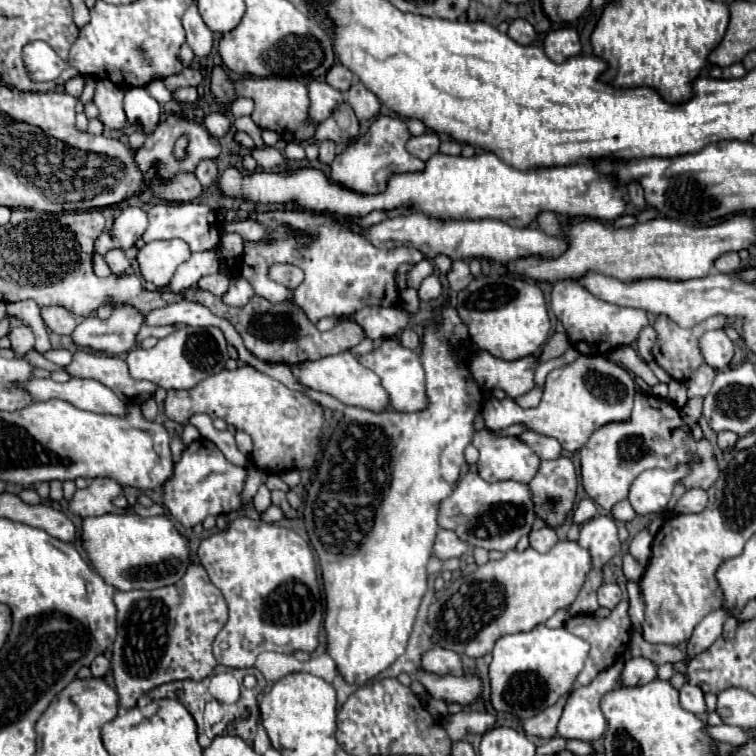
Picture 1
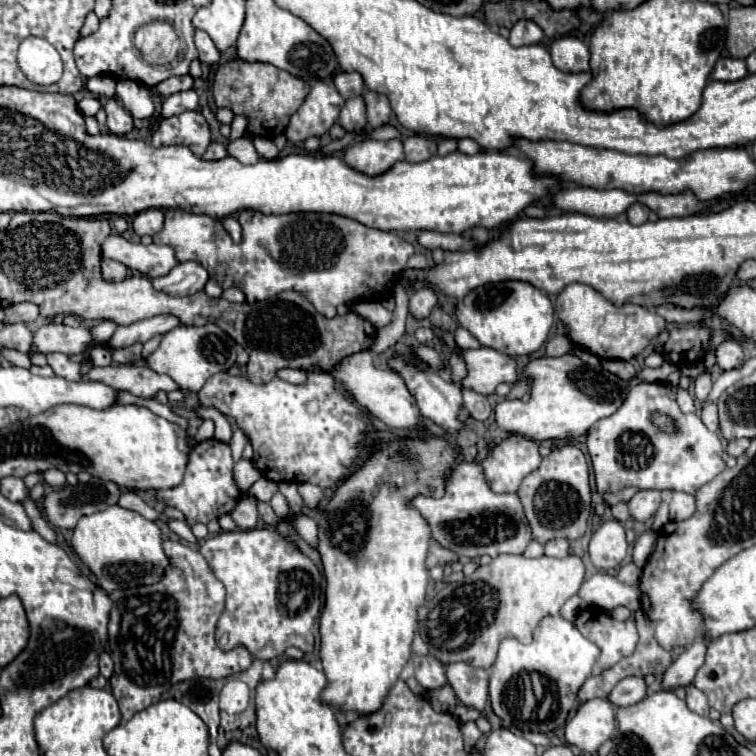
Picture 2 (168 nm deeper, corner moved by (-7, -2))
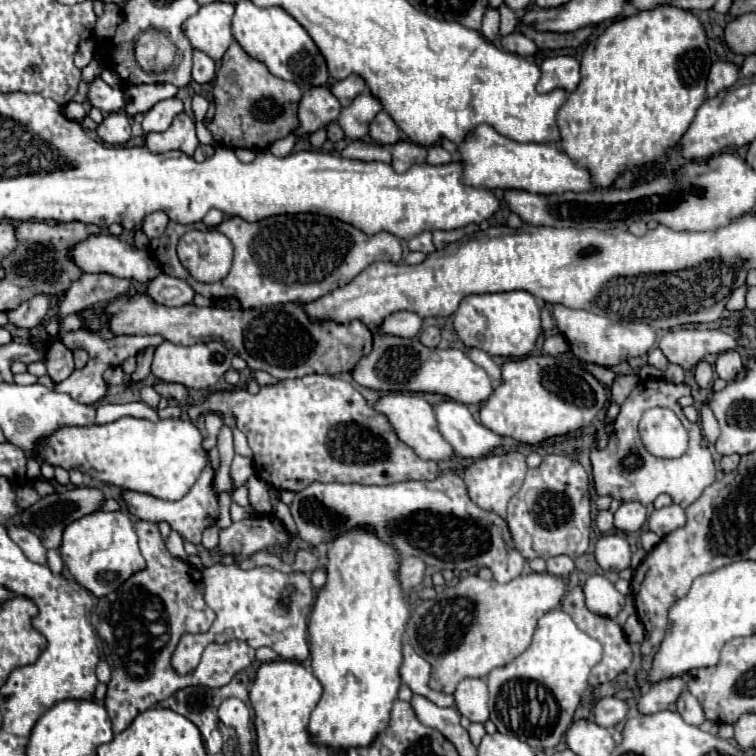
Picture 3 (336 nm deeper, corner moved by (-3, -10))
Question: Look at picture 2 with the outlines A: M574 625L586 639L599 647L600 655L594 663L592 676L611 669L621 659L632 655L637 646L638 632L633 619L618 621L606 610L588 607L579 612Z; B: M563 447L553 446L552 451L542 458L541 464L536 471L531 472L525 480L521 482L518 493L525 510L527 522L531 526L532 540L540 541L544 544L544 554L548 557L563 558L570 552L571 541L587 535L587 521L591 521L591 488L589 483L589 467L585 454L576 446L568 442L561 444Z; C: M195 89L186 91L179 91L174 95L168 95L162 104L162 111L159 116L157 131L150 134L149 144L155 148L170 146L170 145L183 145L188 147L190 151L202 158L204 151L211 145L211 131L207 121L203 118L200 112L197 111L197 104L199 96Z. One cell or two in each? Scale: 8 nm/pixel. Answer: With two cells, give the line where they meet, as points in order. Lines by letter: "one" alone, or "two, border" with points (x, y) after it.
A: one
B: two, border (570, 542), (566, 538), (558, 537), (543, 543)
C: two, border (196, 110), (184, 110), (159, 119)

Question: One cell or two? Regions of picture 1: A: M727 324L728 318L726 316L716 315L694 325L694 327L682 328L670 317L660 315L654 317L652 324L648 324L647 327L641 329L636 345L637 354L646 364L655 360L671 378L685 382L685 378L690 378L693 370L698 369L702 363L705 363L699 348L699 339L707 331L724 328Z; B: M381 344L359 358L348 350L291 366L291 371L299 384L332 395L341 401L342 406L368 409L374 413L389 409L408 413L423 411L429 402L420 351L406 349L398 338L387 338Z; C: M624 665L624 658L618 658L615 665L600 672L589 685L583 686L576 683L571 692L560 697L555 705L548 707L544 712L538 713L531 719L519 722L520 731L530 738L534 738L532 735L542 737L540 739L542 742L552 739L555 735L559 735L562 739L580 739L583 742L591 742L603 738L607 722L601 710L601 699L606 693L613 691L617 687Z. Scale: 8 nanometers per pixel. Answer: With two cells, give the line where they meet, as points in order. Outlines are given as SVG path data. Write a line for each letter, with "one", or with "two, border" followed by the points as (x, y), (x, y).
A: two, border (652, 324), (656, 334), (656, 340), (651, 349), (653, 359)
B: two, border (359, 358), (379, 378), (389, 397), (390, 408)
C: two, border (569, 694), (556, 723), (557, 734)

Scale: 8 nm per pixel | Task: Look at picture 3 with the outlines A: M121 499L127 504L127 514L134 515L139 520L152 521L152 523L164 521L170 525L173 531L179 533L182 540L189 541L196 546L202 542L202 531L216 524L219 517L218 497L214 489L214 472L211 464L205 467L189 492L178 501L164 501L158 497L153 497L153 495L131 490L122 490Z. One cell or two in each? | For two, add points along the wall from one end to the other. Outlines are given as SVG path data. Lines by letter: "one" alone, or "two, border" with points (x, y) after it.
A: one

